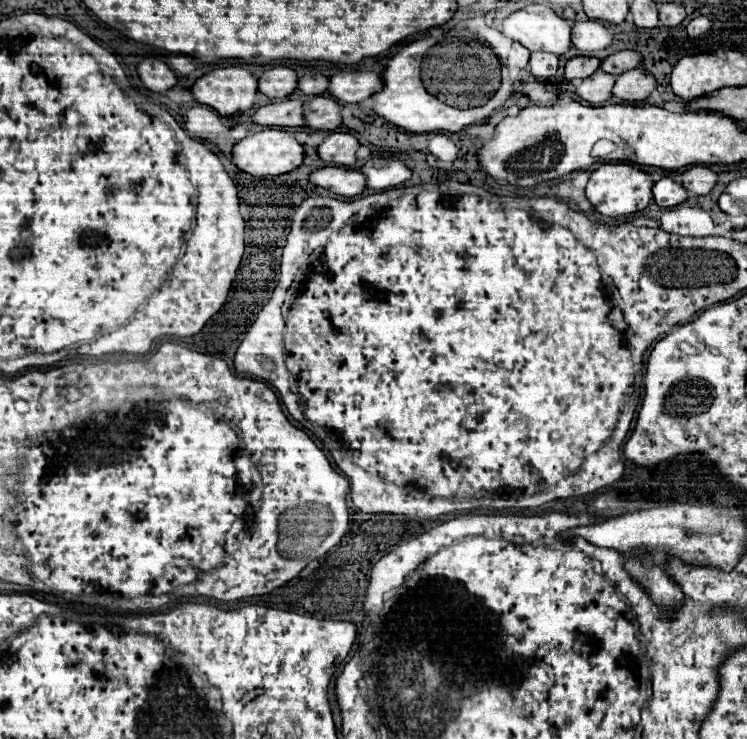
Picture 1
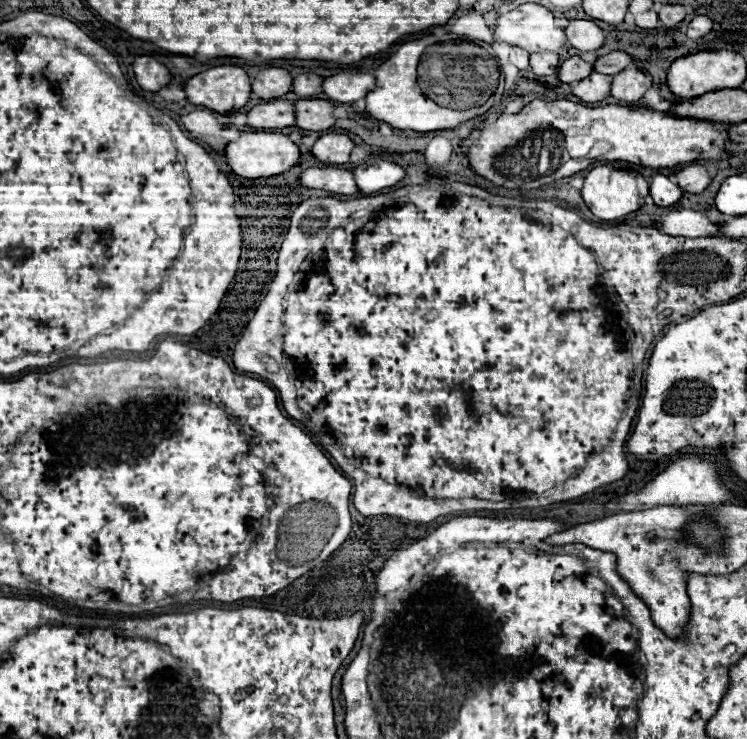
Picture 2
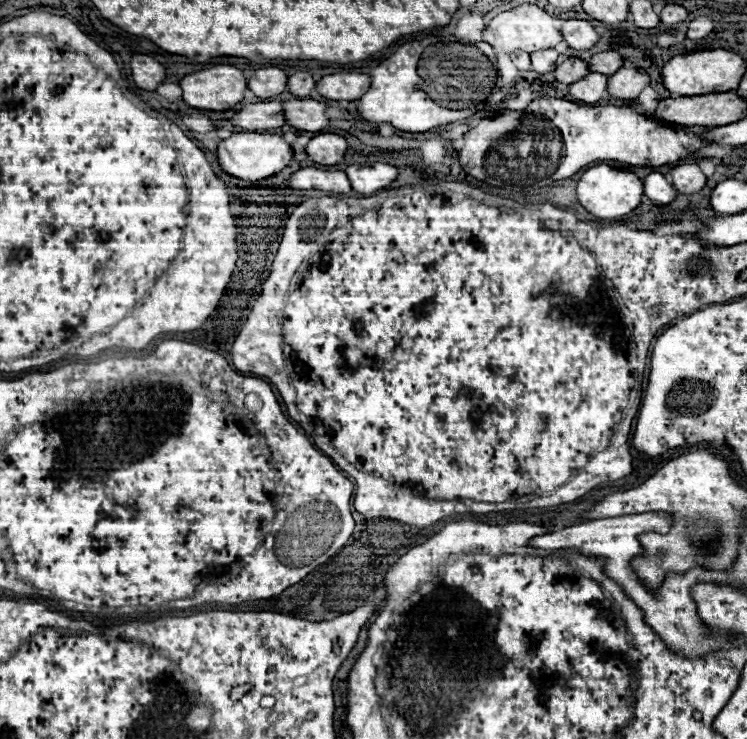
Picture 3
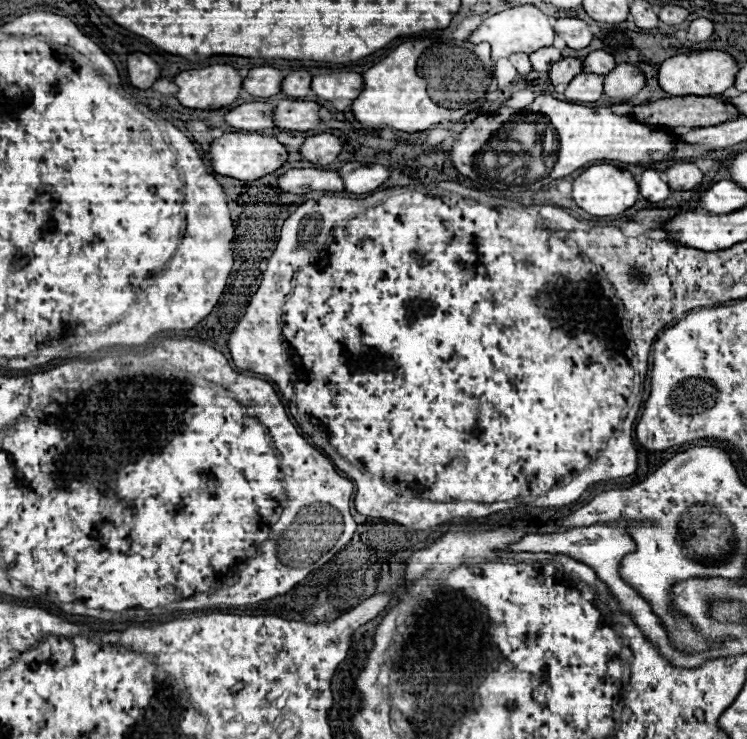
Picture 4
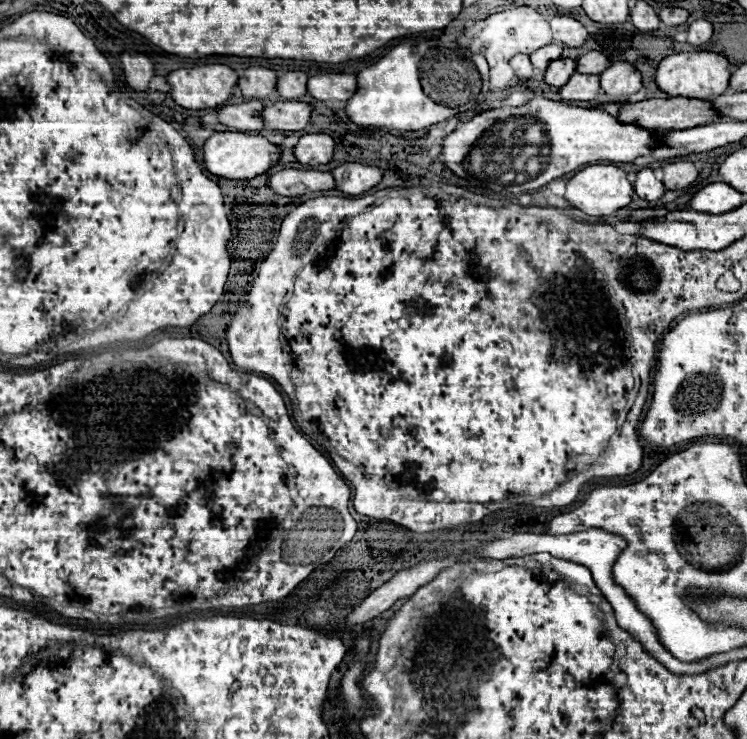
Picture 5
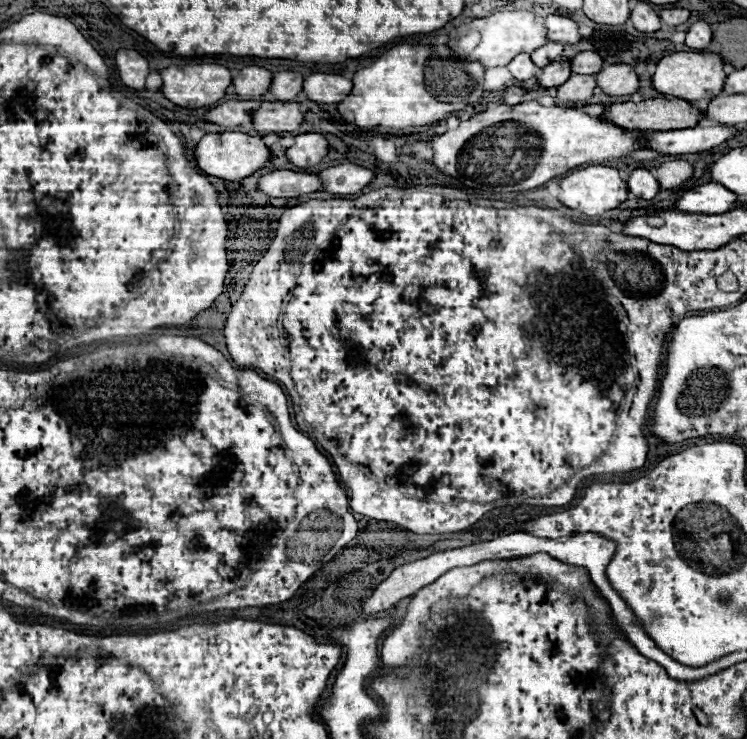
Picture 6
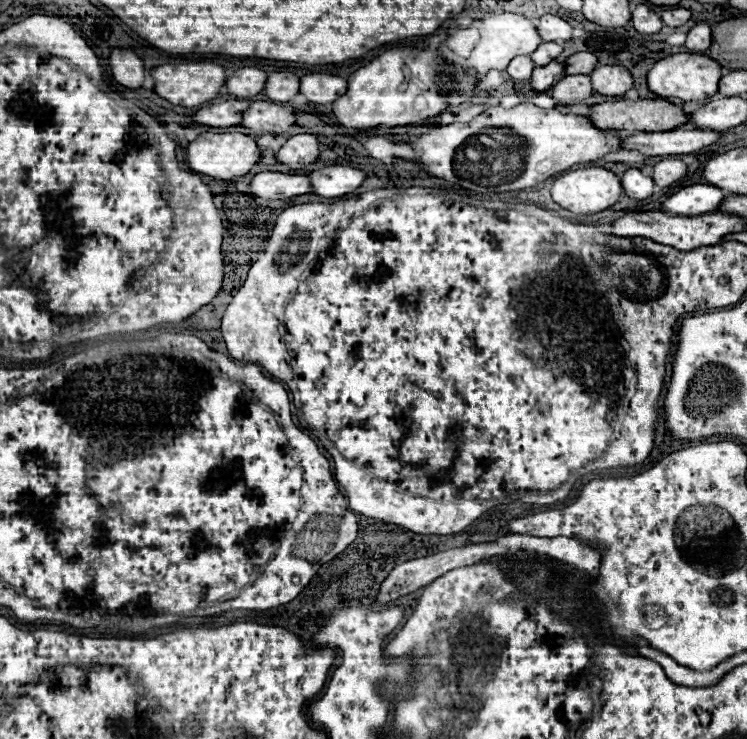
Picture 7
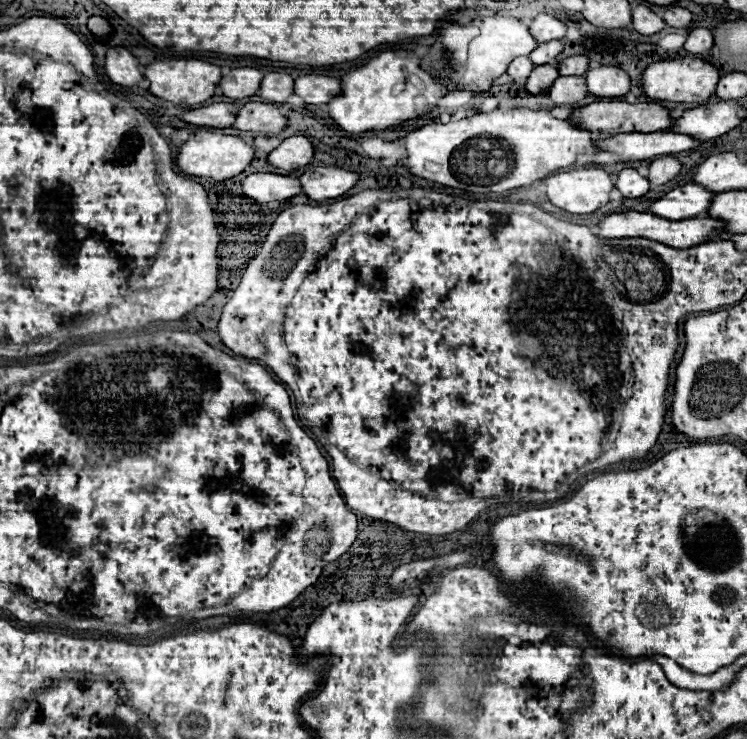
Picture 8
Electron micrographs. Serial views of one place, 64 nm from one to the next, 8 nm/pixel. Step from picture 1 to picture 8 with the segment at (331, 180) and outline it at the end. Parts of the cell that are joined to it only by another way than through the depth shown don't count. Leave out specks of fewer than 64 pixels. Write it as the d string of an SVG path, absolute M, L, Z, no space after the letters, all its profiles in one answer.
M256 172L242 180L242 194L254 198L258 204L264 202L282 202L292 196L302 194L300 180L294 176L280 176L270 172Z

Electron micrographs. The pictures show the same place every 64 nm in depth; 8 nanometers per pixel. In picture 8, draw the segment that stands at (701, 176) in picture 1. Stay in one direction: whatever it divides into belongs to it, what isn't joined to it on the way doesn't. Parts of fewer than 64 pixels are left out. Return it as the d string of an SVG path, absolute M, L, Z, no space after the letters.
M670 156L658 158L650 164L648 180L650 180L650 184L660 186L660 184L666 184L666 182L674 180L680 174L680 170L682 170L682 164L676 158L670 158Z

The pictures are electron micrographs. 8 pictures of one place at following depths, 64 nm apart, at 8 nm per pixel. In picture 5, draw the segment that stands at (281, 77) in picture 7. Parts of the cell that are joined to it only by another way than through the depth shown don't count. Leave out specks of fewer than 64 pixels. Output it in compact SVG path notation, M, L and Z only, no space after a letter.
M286 72L282 78L278 78L276 90L284 100L296 100L308 92L306 82L308 76L304 72Z

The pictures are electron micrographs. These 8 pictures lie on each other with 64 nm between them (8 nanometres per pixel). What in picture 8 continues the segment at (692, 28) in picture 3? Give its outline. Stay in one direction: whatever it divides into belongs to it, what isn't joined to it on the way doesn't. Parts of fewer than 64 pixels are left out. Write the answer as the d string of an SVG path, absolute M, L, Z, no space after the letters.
M694 28L688 34L688 40L684 44L684 48L694 56L708 52L712 46L714 46L714 40L712 40L712 32L708 28Z

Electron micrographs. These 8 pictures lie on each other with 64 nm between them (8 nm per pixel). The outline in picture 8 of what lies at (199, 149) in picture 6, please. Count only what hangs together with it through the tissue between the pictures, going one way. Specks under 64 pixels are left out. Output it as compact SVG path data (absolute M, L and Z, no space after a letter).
M200 130L198 134L190 136L190 140L184 142L178 154L178 166L182 174L190 176L208 176L212 180L228 180L232 176L238 176L244 172L250 162L254 160L254 148L244 142L240 136L226 136L226 134L214 134Z

